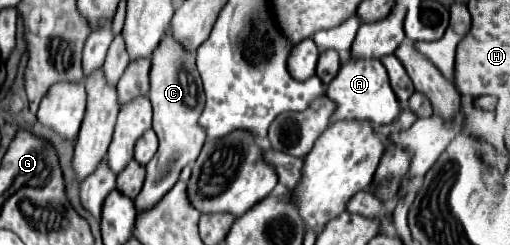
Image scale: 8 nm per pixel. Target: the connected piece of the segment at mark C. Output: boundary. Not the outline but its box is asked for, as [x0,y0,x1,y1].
[135,30,207,210]

